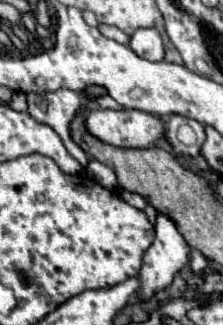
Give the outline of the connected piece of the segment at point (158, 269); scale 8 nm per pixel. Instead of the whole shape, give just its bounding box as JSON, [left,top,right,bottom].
[140,213,190,301]

